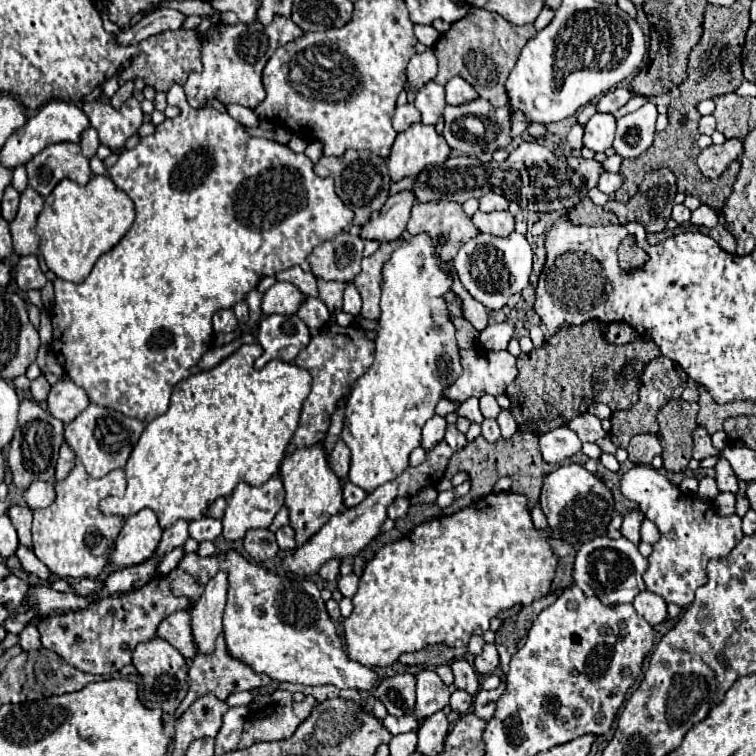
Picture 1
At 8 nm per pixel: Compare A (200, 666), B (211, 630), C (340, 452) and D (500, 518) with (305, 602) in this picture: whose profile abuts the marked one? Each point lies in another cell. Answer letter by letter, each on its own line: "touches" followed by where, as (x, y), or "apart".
A: touches (244, 662)
B: touches (226, 595)
C: apart
D: touches (347, 653)

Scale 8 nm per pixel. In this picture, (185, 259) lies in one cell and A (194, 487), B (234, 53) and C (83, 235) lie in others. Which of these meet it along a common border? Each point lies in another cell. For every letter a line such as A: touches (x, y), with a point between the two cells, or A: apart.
A: touches (169, 399)
B: touches (188, 102)
C: touches (119, 239)

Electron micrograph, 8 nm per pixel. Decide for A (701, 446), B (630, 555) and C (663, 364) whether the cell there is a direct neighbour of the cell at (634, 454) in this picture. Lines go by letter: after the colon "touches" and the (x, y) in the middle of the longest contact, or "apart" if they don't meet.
A: apart
B: apart
C: touches (640, 434)

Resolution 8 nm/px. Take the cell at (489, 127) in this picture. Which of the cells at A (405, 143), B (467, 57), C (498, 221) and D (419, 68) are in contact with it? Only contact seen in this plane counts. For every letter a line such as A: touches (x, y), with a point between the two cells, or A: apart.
A: touches (445, 141)
B: touches (491, 103)
C: apart
D: apart

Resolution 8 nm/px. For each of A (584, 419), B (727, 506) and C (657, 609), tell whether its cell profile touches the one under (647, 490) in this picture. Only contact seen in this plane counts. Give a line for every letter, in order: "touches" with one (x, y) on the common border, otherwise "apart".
A: apart
B: touches (720, 514)
C: touches (657, 594)

